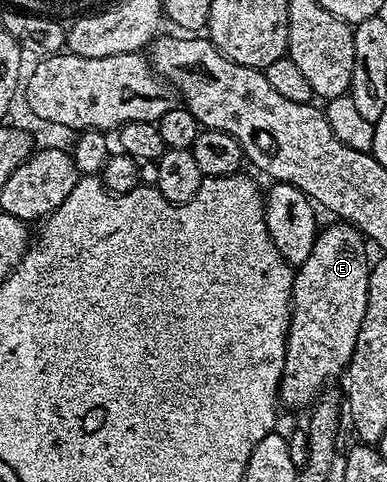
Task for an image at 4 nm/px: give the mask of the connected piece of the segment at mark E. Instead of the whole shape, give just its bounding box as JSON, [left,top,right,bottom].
[279,221,370,408]

